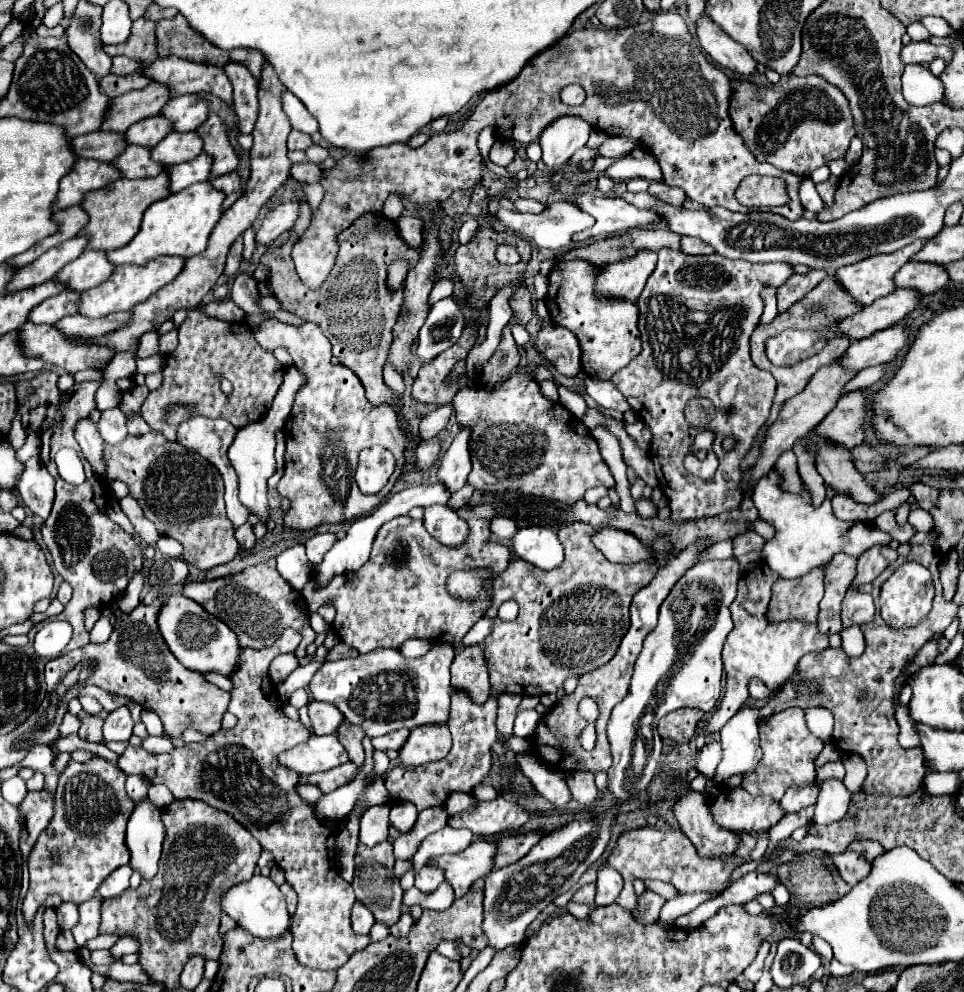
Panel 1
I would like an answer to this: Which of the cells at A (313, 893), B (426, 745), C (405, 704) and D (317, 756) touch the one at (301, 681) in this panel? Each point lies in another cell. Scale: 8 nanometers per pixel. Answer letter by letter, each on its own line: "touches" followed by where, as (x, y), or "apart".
A: touches (278, 693)
B: apart
C: touches (313, 675)
D: apart

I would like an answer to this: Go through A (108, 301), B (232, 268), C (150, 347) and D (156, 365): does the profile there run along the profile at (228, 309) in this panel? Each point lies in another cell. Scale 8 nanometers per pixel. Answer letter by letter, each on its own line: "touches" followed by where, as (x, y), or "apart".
A: apart
B: apart
C: apart
D: apart

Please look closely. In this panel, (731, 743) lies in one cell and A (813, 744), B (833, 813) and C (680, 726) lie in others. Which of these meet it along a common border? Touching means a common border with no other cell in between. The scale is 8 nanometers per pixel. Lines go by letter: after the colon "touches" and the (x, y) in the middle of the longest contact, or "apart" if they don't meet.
A: touches (761, 749)
B: apart
C: apart

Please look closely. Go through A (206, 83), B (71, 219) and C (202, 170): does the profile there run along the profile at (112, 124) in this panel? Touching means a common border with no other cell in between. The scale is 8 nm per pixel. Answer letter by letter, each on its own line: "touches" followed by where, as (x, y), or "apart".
A: touches (164, 86)
B: apart
C: apart

